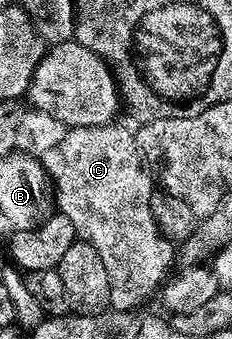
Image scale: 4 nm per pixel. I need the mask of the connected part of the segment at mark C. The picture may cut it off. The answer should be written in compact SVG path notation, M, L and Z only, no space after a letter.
M120 123L110 125L86 125L75 126L69 128L64 134L62 143L55 144L50 147L50 151L46 151L42 158L44 170L48 173L48 179L52 182L54 190L54 205L62 215L66 215L66 219L70 219L70 223L74 223L74 231L79 240L90 243L90 247L94 247L94 251L98 251L98 255L102 259L102 264L106 267L106 275L110 275L110 299L109 306L116 311L136 311L136 308L147 299L148 296L155 294L161 288L166 276L169 274L172 263L173 242L164 234L158 231L158 227L154 223L154 217L150 215L150 199L154 192L154 181L150 176L140 155L140 149L136 145L136 139L133 130L130 128L123 129Z

